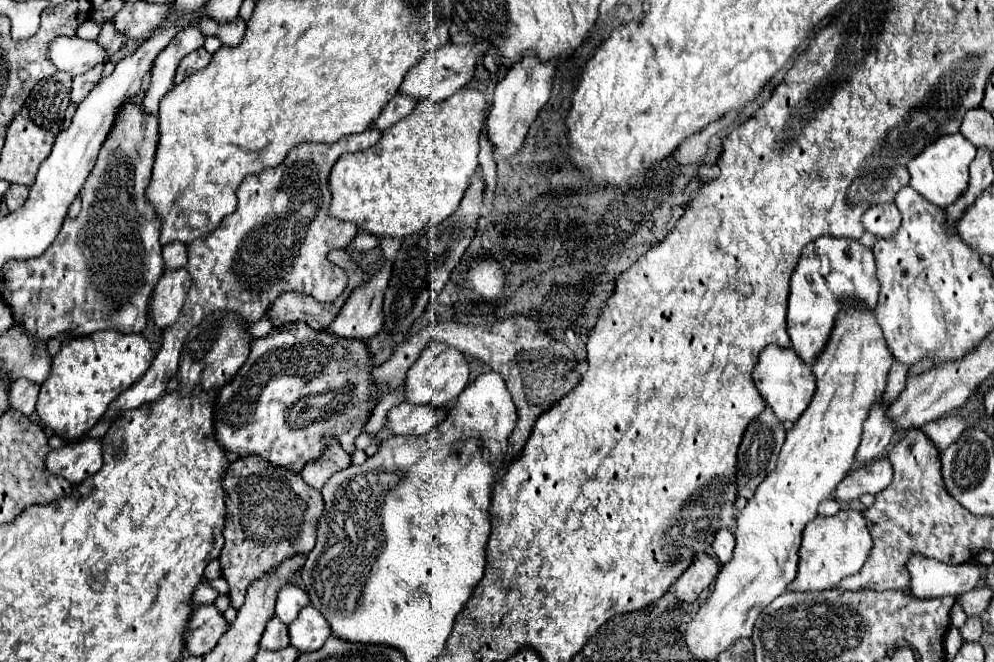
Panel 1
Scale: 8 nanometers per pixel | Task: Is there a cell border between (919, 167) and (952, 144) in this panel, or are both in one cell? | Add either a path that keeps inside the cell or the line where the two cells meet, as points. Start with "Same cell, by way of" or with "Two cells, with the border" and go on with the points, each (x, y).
Same cell, by way of (933, 151)

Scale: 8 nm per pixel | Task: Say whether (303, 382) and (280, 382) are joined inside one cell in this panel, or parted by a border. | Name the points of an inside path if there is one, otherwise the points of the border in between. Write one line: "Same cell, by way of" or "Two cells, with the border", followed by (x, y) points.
Same cell, by way of (292, 382)

